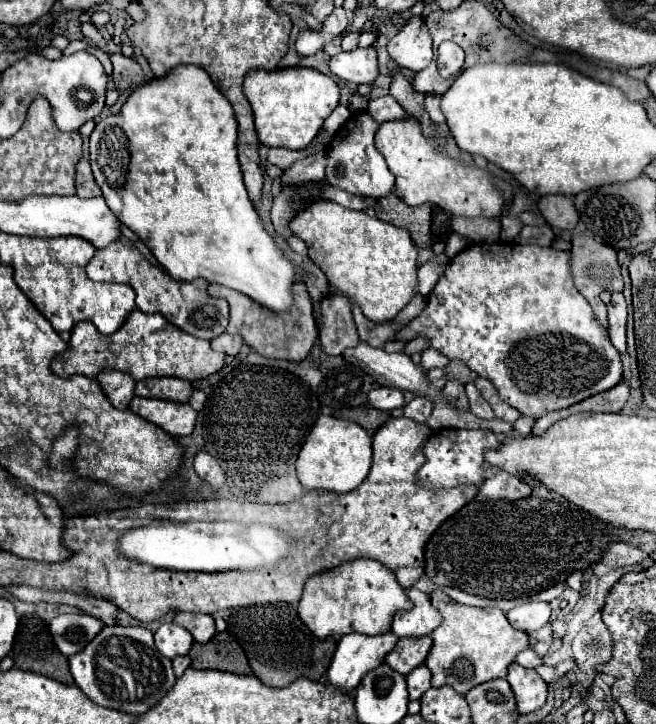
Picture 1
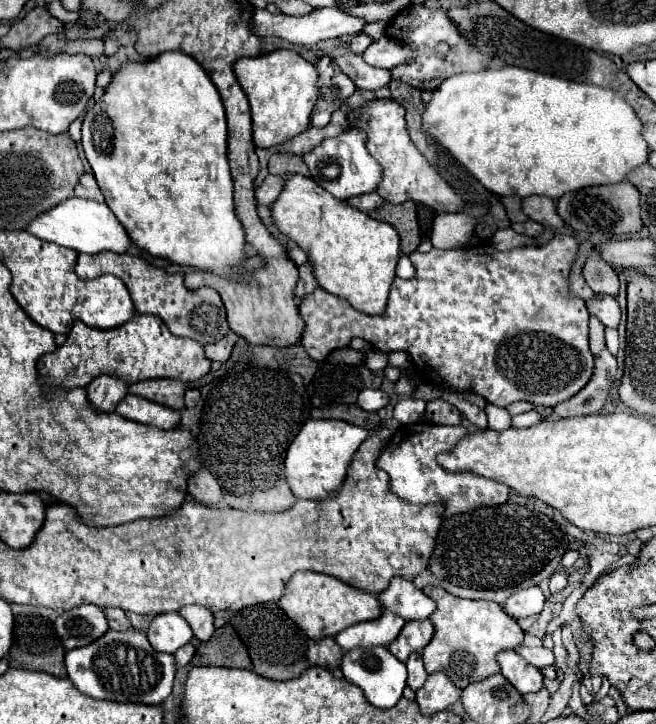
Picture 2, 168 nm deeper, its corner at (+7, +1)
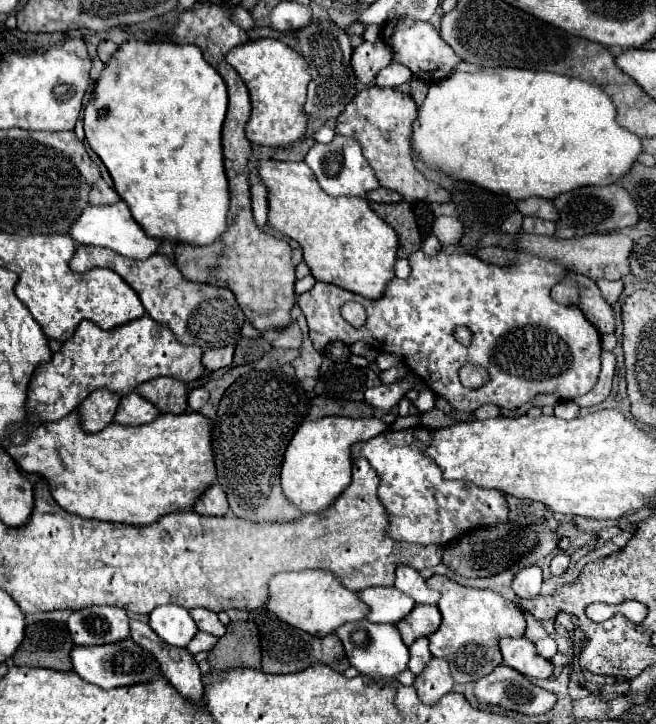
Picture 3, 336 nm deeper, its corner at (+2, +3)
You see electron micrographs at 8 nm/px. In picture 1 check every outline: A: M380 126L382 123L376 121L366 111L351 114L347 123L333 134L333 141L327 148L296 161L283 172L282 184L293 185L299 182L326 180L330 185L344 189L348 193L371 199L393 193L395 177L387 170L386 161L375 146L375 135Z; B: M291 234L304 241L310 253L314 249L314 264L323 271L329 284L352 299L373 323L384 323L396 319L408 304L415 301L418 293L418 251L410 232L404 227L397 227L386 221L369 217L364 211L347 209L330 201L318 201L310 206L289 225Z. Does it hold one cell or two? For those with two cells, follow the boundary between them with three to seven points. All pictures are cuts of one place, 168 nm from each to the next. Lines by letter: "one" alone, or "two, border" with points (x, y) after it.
A: two, border (324, 149), (326, 155), (325, 179)
B: one

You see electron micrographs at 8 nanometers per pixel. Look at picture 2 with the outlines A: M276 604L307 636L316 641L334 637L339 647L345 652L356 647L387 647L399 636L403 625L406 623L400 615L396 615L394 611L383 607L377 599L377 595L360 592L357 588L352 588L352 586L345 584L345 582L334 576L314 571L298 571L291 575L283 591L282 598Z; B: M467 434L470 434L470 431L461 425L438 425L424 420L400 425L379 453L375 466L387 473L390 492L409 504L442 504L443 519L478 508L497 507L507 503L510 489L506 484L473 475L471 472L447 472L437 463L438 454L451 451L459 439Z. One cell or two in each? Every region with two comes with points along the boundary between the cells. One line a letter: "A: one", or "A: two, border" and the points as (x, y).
A: two, border (381, 604), (380, 614), (377, 618), (349, 625), (334, 637)
B: one

